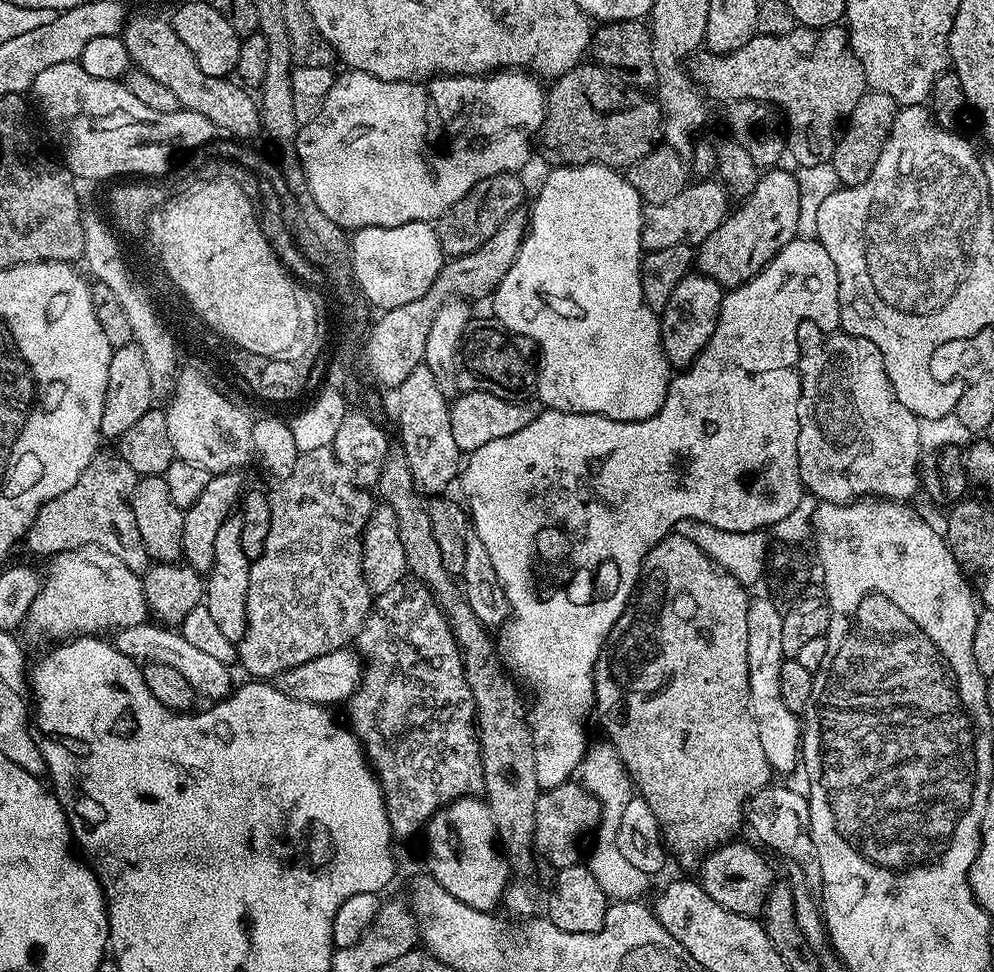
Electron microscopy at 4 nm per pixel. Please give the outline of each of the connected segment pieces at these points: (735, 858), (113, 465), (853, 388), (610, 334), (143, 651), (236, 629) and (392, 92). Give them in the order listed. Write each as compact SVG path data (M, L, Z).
M736 843L721 844L704 857L698 868L698 883L710 898L714 898L714 902L718 902L718 906L726 906L726 910L734 910L739 916L756 918L763 913L768 891L774 883L772 868L764 861L763 851L755 852L746 844Z
M119 451L97 452L70 490L58 494L58 498L50 498L50 502L34 514L34 522L30 522L26 537L29 550L36 556L51 558L79 544L93 544L102 550L110 550L110 554L130 566L130 570L138 574L147 572L150 567L148 551L142 542L142 534L138 534L138 522L134 522L132 513L132 491L137 479L136 472L130 470Z
M803 320L796 331L796 348L800 352L798 367L800 369L800 397L798 398L798 470L800 480L805 489L812 492L817 497L817 501L826 504L850 504L854 500L861 498L879 498L882 500L899 500L901 502L911 501L911 496L915 492L921 491L920 458L922 447L920 448L920 427L921 421L913 412L906 410L902 402L898 402L898 394L894 394L894 386L890 386L890 378L886 374L886 366L882 362L882 354L874 342L866 338L849 336L843 330L833 330L829 333L822 331L813 320Z
M583 164L566 168L556 166L544 180L536 201L530 207L528 231L524 233L524 241L518 250L518 258L514 258L514 266L502 278L490 303L496 313L495 319L523 336L536 341L538 349L538 375L536 377L536 396L545 409L557 408L560 412L597 412L611 420L645 420L660 412L662 402L666 402L670 365L660 345L660 321L657 313L644 301L642 282L640 281L640 261L642 259L642 230L644 229L644 208L640 195L628 181L623 171L607 168L601 164Z
M145 622L138 626L126 626L115 633L114 643L118 651L126 654L126 658L137 662L147 662L149 664L162 664L164 666L174 666L178 674L182 674L196 691L197 697L205 701L215 702L224 700L232 695L234 683L229 665L217 662L213 656L209 656L202 650L197 650L192 643L186 642L186 638L172 626L161 626L156 622Z
M233 514L218 530L218 539L214 542L214 566L206 573L204 600L223 636L237 642L246 634L246 590L250 590L251 569L252 561L242 551L242 518Z
M344 70L333 79L330 94L326 94L326 102L322 102L322 110L309 124L301 127L296 136L296 158L304 167L308 179L308 193L314 198L318 210L326 214L338 227L345 230L355 230L366 226L402 226L406 222L426 220L435 222L458 198L465 196L469 190L482 178L490 178L494 174L510 172L519 173L520 167L528 160L528 155L534 152L534 141L537 139L540 127L544 121L544 105L546 103L546 88L535 75L524 70L497 70L483 76L445 76L437 75L429 79L426 86L410 80L383 80L374 78L365 72Z

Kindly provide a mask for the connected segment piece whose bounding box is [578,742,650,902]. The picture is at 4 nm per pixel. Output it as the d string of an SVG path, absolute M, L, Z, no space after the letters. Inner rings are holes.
M607 742L589 747L584 754L584 761L578 769L579 783L584 785L587 792L596 797L600 804L600 822L594 829L596 845L592 848L592 857L587 857L586 867L598 878L598 886L608 896L609 901L640 900L643 892L648 888L649 873L638 870L626 862L626 858L618 850L616 845L616 831L618 822L622 822L622 813L626 810L626 802L634 798L634 785L628 772L624 769L624 763L614 750L614 746Z

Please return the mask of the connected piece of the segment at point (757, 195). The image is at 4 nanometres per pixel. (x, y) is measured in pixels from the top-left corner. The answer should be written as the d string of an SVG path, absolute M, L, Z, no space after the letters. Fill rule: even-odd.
M783 166L770 167L761 175L760 181L750 190L750 194L739 201L740 204L725 215L724 221L706 238L694 252L694 264L699 275L714 278L721 288L731 290L740 284L745 284L750 278L758 275L775 256L781 252L791 240L798 236L798 214L800 213L800 198L802 195L801 181L797 173L787 172Z

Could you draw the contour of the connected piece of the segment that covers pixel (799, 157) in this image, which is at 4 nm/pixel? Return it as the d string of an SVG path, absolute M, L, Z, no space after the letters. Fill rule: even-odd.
M794 27L788 34L781 36L754 35L746 46L738 46L738 50L727 52L721 56L707 50L697 50L686 60L686 69L692 82L705 97L713 96L716 100L731 102L737 100L760 100L762 103L775 106L788 119L786 128L786 152L792 155L796 166L818 166L831 161L838 133L848 116L858 106L858 98L868 88L868 79L852 53L848 43L848 34L843 27L806 28Z

